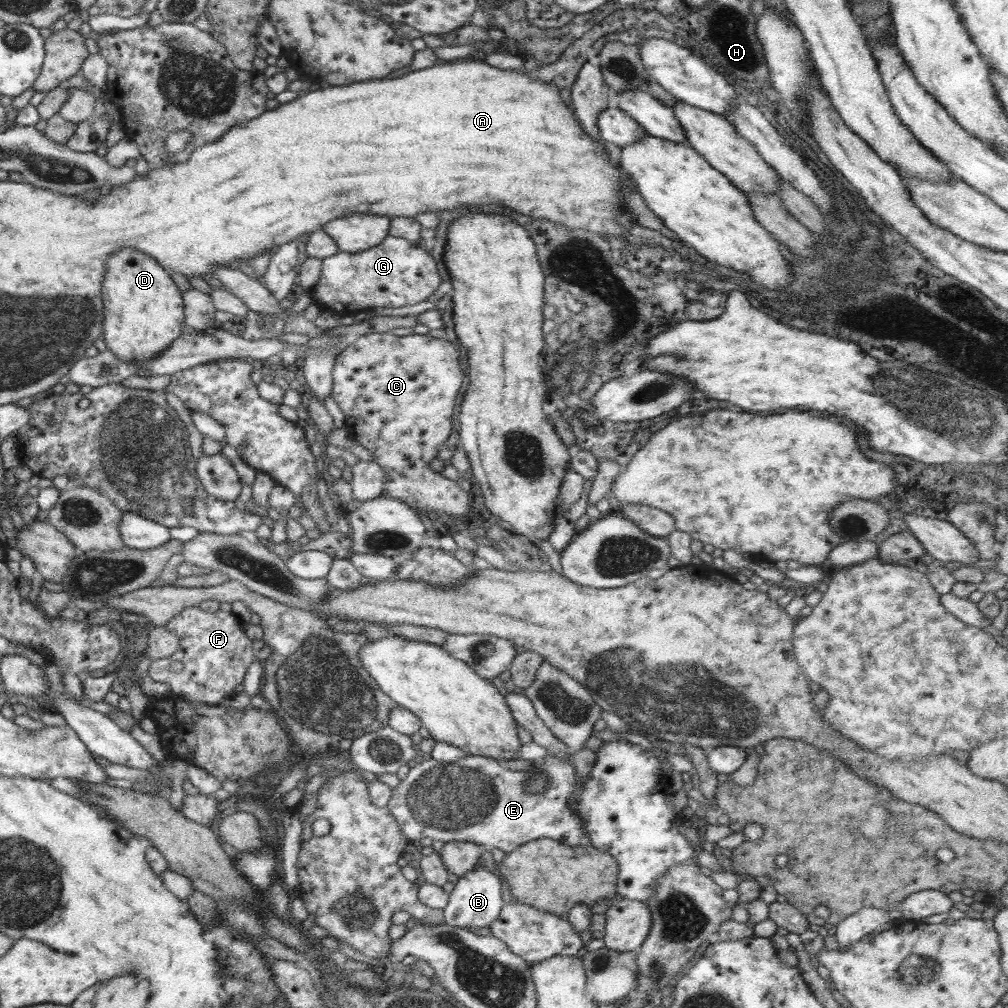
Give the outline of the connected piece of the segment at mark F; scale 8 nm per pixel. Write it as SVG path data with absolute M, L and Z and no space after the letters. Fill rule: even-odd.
M199 606L186 607L165 625L178 637L178 650L168 660L152 661L147 675L154 682L169 684L174 696L187 701L218 705L222 699L231 697L234 688L243 683L246 670L257 655L238 617L221 609L210 613ZM170 660L182 662L183 669L180 673L168 668Z

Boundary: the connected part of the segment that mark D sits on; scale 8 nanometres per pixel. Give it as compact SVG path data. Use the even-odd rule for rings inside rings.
M126 248L117 250L106 264L106 278L102 282L104 302L104 340L108 348L124 362L150 359L167 349L181 334L184 326L184 299L172 281L170 273L162 268L153 256Z

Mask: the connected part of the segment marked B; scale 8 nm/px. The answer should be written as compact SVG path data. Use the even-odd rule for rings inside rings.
M478 867L463 874L449 894L449 902L442 909L443 923L450 927L491 927L494 920L498 920L502 908L505 906L501 894L502 881L498 875L488 871L486 867Z

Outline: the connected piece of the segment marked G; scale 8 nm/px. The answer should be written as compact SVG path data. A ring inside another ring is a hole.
M388 235L380 244L364 252L338 251L322 261L320 280L311 291L315 302L320 303L331 313L339 314L348 321L351 316L372 308L400 308L429 300L429 296L440 286L441 278L431 252L412 244L409 240Z

